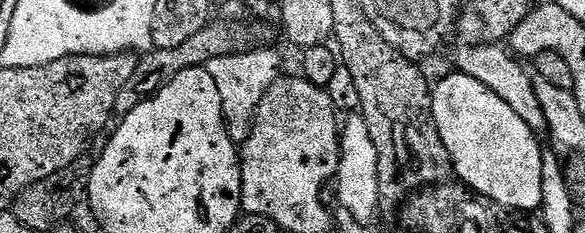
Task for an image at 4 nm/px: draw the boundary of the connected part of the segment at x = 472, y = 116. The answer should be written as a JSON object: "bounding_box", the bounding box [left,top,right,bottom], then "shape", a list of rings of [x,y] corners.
{"bounding_box":[432,72,543,212],"shape":[[[452,72],[432,87],[433,115],[453,161],[453,174],[472,193],[489,198],[511,212],[537,212],[543,200],[542,143],[538,135],[487,84]]]}

